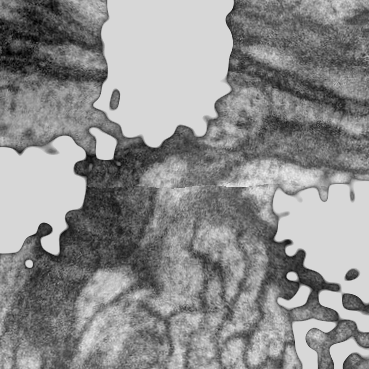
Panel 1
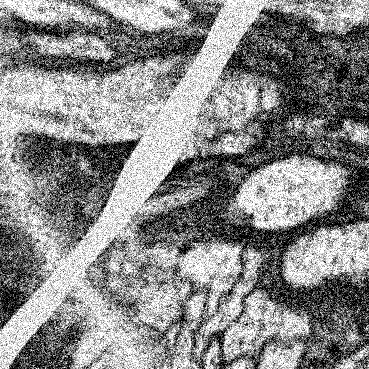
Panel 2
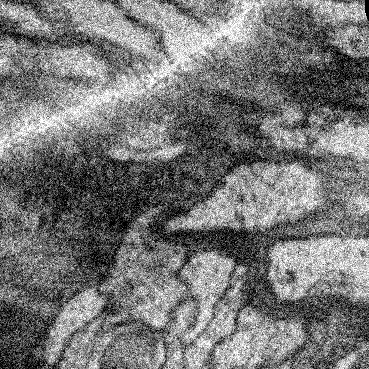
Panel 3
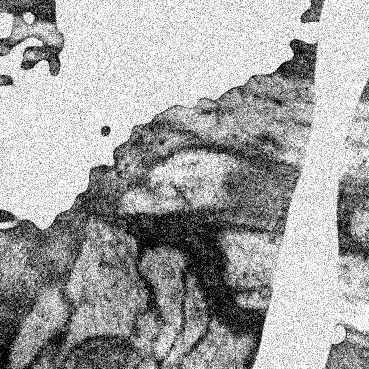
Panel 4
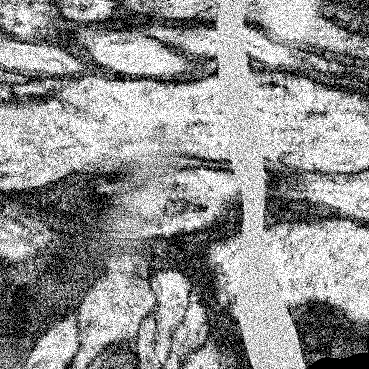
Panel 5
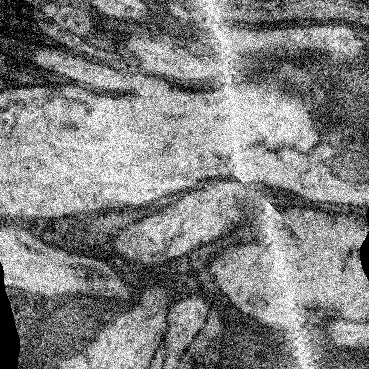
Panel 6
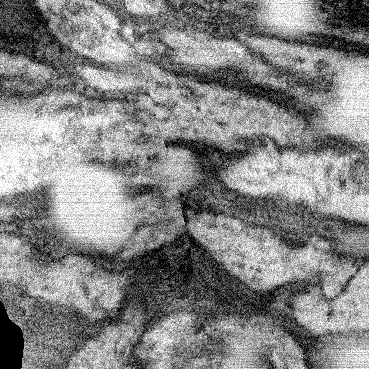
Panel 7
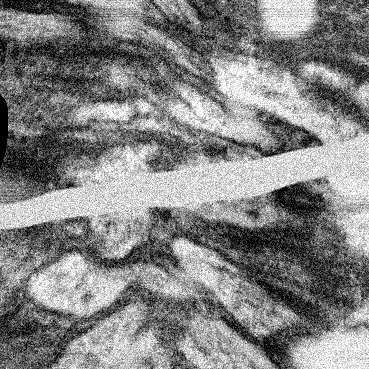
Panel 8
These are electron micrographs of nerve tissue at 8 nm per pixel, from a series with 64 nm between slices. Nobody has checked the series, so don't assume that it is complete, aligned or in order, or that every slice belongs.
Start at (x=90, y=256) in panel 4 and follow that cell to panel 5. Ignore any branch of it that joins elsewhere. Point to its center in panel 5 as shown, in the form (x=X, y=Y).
(x=112, y=313)

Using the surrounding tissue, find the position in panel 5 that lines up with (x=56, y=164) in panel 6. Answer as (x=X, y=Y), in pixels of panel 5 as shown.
(x=27, y=152)

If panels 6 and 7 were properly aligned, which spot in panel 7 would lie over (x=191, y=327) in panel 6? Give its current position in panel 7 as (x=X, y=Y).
(x=194, y=328)

